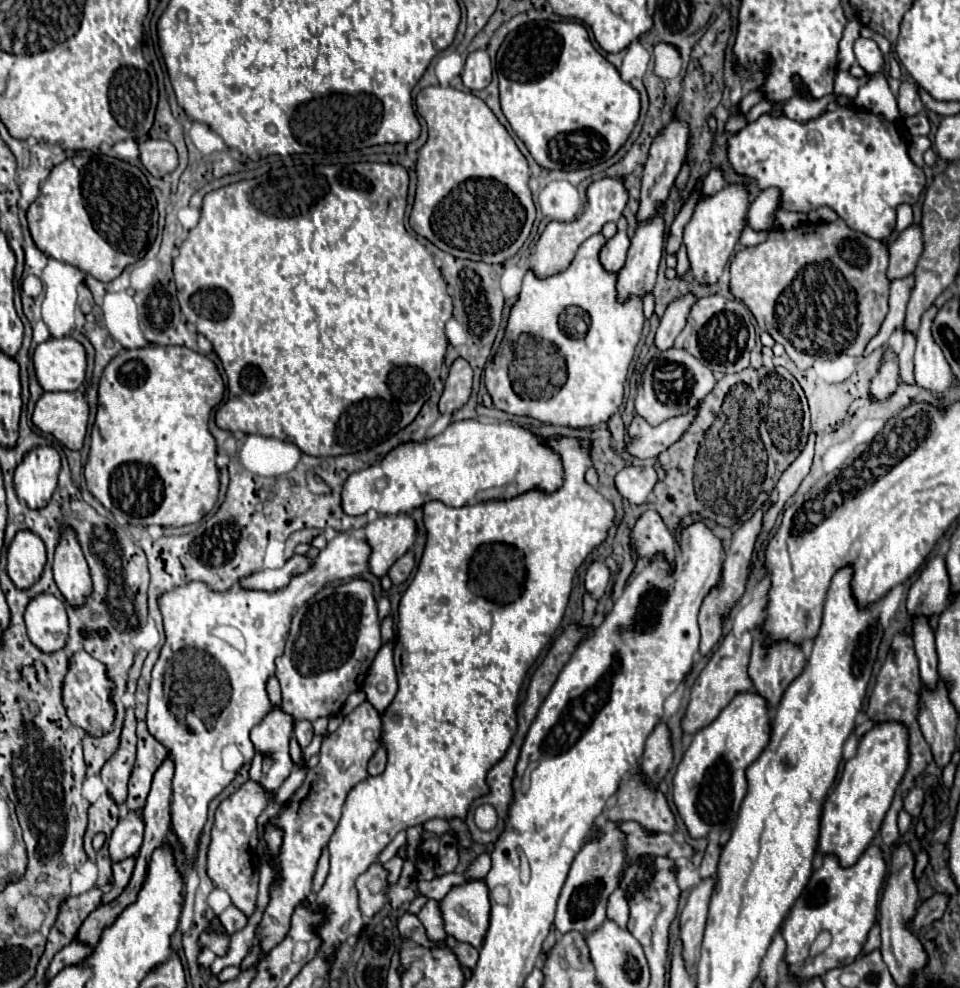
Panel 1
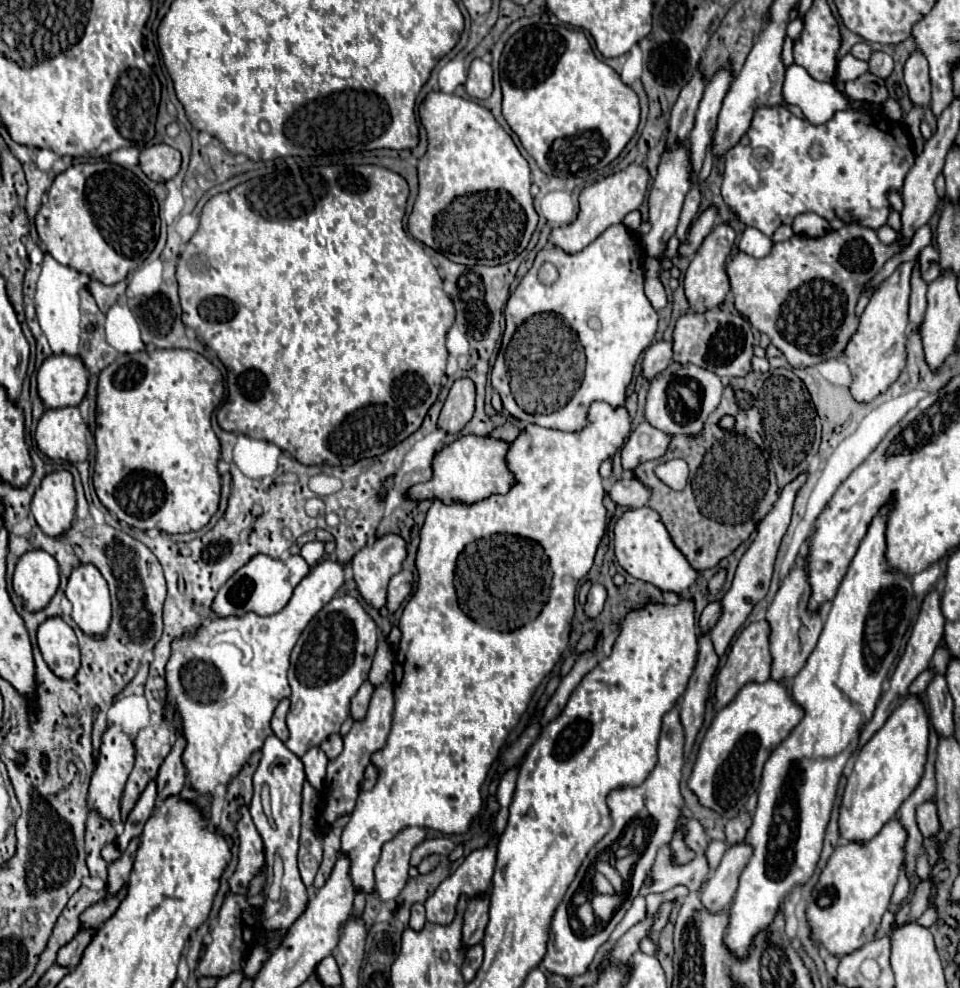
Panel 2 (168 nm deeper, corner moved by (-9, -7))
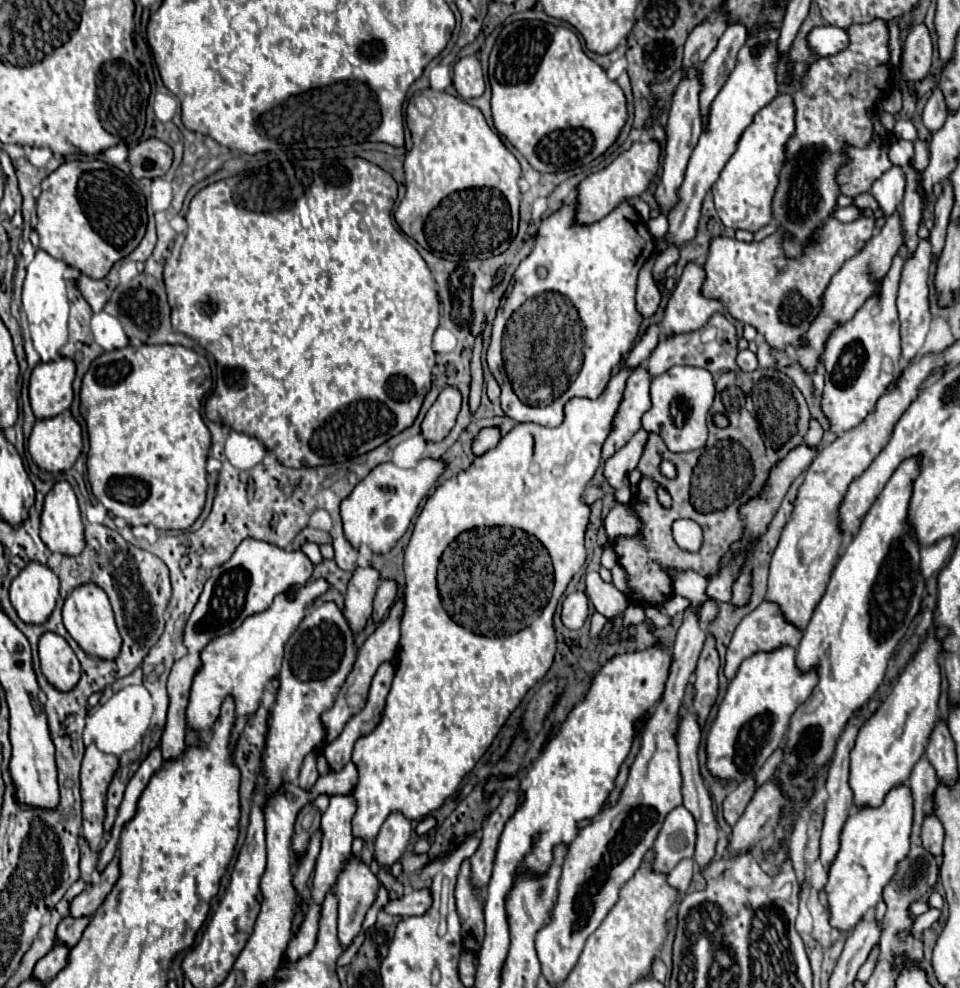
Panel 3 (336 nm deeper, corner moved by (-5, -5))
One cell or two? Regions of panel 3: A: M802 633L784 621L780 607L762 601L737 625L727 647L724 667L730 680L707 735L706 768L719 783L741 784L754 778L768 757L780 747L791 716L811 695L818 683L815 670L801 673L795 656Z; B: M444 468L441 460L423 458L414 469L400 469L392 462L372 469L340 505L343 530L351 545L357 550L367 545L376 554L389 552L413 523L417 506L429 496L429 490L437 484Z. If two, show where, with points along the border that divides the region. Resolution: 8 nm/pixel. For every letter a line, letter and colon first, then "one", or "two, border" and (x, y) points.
A: two, border (795, 648), (785, 645), (770, 652), (755, 652), (738, 667), (731, 680)
B: one

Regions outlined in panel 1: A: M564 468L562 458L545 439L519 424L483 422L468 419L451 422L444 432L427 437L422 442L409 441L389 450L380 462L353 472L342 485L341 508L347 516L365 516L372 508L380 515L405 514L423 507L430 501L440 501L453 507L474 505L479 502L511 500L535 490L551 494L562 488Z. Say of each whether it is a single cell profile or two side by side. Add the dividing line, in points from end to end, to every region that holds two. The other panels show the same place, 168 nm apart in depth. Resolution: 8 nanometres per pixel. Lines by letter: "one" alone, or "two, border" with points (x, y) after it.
A: one

